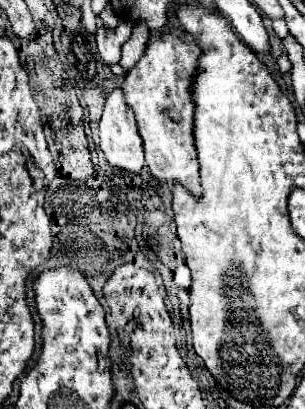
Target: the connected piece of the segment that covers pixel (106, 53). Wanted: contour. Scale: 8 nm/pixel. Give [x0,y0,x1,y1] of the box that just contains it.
[97,20,133,66]

